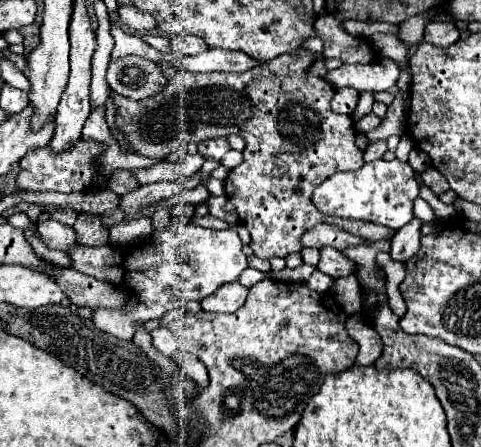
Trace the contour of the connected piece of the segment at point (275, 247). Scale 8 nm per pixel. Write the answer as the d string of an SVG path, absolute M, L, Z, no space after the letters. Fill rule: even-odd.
M299 47L287 55L275 57L273 61L261 63L245 73L179 71L167 83L163 93L143 101L133 101L113 93L115 107L117 107L117 127L125 135L129 149L133 153L155 157L155 159L165 159L169 153L177 151L185 143L199 145L205 139L213 139L219 135L233 135L233 133L245 137L247 147L243 150L243 162L227 175L225 195L235 205L241 225L249 229L251 249L261 259L285 257L293 251L301 251L301 243L299 243L301 235L319 223L335 225L343 231L349 231L353 235L371 241L393 239L395 235L393 229L367 221L353 221L353 219L347 221L339 217L329 217L317 211L311 203L313 189L319 183L323 183L327 177L339 171L361 169L363 165L363 153L355 147L355 125L349 115L337 115L331 111L329 101L335 95L335 87L323 77L315 77L309 73L313 61L315 61L315 53L305 47Z

